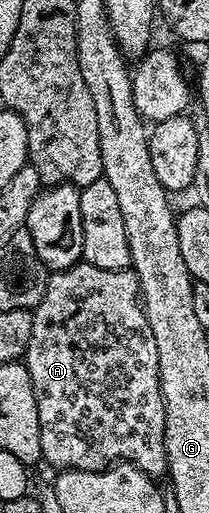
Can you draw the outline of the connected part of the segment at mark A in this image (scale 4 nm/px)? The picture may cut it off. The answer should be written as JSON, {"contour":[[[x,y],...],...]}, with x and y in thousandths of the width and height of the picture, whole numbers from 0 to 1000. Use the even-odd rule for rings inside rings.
{"contour":[[[383,509],[373,515],[340,519],[325,526],[292,526],[249,532],[225,546],[215,561],[215,577],[187,587],[182,596],[158,606],[158,655],[139,655],[139,678],[120,692],[120,712],[148,747],[158,749],[158,764],[177,780],[177,819],[196,834],[196,881],[206,883],[201,899],[230,901],[234,906],[263,908],[268,918],[292,916],[488,916],[536,904],[579,901],[622,901],[632,908],[656,910],[675,920],[694,920],[746,936],[775,934],[799,922],[799,883],[789,881],[789,788],[770,772],[770,756],[761,754],[761,712],[751,710],[751,663],[732,663],[732,639],[713,639],[713,624],[684,606],[684,583],[665,569],[665,548],[646,536],[641,524],[565,526],[560,530],[522,530],[502,522],[445,522],[421,511]]]}

